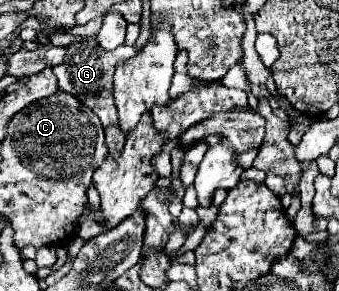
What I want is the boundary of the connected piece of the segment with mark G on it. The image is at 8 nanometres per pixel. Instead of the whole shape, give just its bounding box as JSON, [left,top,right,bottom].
[53,36,137,158]

